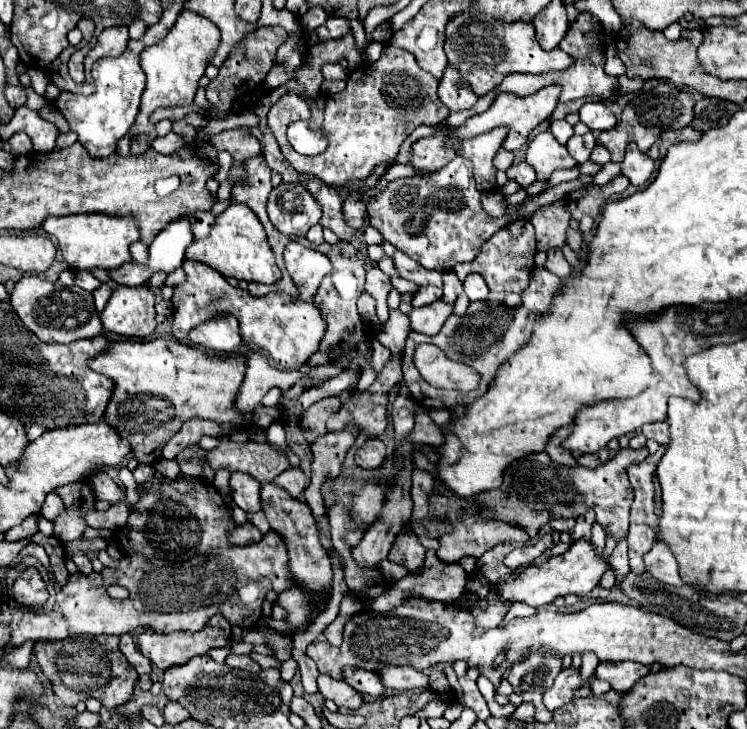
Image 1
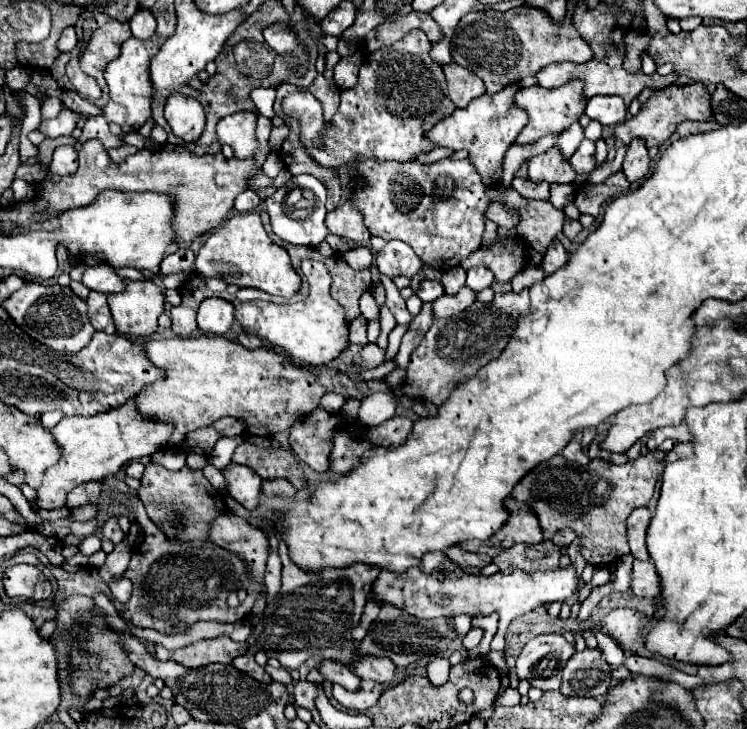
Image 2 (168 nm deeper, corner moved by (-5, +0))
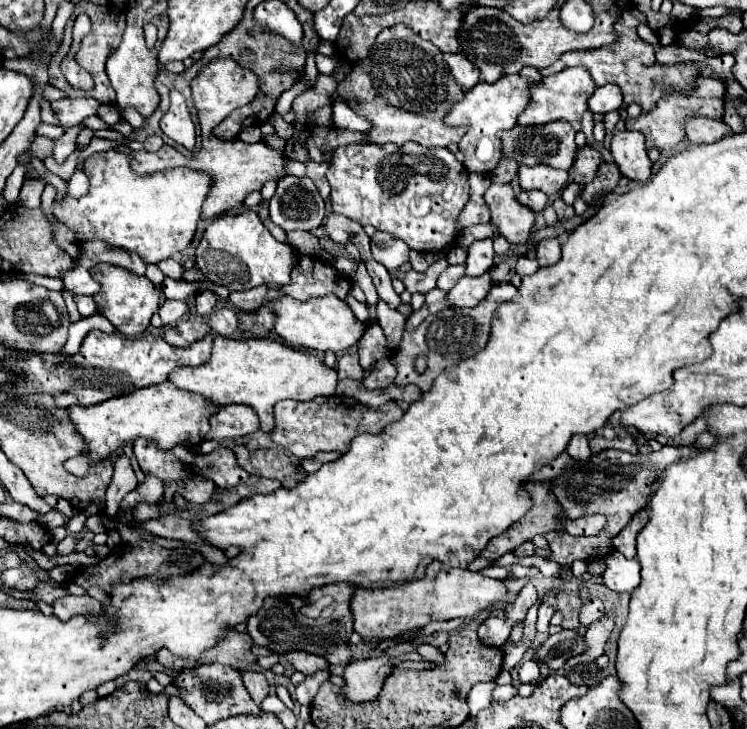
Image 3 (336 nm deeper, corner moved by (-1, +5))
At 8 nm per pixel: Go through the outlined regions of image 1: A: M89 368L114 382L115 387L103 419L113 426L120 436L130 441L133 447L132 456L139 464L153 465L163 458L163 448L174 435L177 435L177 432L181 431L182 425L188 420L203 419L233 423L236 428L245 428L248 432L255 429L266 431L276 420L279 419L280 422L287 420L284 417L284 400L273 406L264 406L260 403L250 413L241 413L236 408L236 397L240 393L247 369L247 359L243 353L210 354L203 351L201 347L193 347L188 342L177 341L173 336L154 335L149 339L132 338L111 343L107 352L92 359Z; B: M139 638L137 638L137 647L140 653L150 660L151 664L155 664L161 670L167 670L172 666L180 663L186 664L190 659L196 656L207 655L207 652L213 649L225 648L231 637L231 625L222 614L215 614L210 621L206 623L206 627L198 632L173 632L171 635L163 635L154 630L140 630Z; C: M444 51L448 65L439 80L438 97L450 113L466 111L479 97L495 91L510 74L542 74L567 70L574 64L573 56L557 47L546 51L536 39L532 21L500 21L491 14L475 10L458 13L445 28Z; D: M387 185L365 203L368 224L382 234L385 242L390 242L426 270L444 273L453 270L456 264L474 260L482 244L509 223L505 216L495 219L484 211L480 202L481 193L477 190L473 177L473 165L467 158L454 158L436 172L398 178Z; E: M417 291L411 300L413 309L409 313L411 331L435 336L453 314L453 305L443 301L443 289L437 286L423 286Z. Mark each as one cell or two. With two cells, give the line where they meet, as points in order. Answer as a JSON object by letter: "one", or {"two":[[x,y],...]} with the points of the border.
{"A":"one","B":"one","C":{"two":[[448,63],[451,63],[458,70],[461,77],[478,97]]},"D":"one","E":{"two":[[442,299],[438,298],[430,303],[413,308]]}}

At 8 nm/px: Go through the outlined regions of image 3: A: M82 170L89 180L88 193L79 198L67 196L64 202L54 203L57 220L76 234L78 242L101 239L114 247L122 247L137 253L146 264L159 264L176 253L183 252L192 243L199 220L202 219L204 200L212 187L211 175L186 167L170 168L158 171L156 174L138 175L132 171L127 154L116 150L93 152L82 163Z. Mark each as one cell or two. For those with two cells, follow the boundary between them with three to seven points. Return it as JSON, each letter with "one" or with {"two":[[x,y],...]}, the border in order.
{"A":"one"}

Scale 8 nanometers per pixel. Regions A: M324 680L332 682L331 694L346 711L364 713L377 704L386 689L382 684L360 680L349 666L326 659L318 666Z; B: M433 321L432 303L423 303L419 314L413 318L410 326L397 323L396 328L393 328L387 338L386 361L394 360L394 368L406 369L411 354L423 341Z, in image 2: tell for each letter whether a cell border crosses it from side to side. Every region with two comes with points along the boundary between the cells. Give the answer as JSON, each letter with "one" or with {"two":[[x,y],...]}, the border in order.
{"A":{"two":[[361,680],[360,687],[356,691],[351,691],[338,683],[333,683]]},"B":{"two":[[408,326],[401,337],[394,359]]}}

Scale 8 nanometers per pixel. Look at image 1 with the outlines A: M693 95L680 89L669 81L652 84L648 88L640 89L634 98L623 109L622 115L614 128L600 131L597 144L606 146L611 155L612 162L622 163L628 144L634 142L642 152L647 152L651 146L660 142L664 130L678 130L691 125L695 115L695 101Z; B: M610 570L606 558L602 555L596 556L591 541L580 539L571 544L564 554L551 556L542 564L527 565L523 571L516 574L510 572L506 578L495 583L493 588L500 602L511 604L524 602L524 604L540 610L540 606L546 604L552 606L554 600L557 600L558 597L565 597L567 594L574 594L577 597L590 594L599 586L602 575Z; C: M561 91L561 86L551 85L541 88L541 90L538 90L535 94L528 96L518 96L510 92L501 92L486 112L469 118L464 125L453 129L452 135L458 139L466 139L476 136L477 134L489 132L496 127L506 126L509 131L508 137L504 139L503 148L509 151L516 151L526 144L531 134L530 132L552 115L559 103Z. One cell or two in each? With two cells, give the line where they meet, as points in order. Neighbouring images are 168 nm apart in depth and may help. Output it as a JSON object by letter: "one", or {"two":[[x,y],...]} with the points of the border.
{"A":"one","B":"one","C":"one"}

